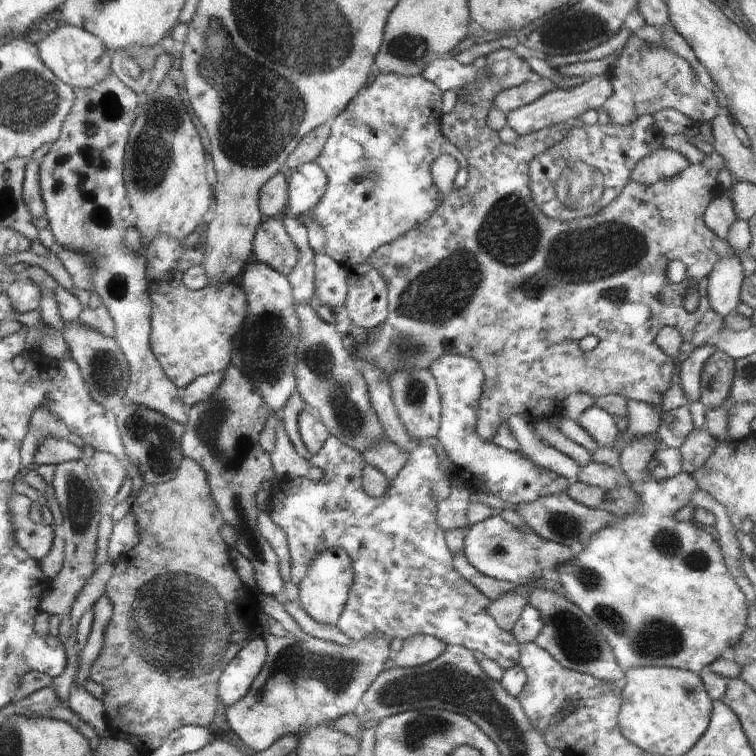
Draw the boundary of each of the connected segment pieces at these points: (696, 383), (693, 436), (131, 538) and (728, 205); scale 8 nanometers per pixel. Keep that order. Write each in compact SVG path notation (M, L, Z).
M702 344L696 348L680 366L680 385L688 401L695 402L701 396L701 373L706 365L706 360L718 350L714 346Z
M694 428L679 449L683 458L682 471L692 474L700 468L714 452L717 442L706 428Z
M128 513L112 528L107 552L112 560L121 559L126 553L134 549L139 542L139 529L134 514Z
M720 190L711 200L703 216L704 223L720 239L728 242L730 226L738 219L734 209L734 203L727 192Z

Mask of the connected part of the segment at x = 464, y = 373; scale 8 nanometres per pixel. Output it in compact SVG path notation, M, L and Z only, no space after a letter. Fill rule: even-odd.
M443 355L429 367L441 397L441 426L437 435L454 469L468 472L468 486L498 497L509 506L535 502L538 498L567 493L569 481L530 461L520 450L510 452L477 434L477 404L485 375L478 362L461 355Z

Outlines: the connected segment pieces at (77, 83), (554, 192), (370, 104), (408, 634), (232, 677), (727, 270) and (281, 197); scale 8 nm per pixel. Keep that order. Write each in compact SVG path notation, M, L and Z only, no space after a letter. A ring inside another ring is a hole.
M56 21L48 27L48 37L37 43L43 64L61 81L72 89L90 89L103 82L111 71L112 51L86 30Z
M652 115L640 116L628 125L597 123L594 126L570 126L566 140L554 144L529 163L532 201L546 217L556 221L572 222L597 214L620 195L632 177L636 164L660 148L663 148L663 134L656 128Z
M376 72L373 74L368 84L359 91L359 94L352 100L351 104L341 114L338 114L329 122L331 130L328 141L316 160L316 163L322 168L322 171L327 177L326 191L324 197L311 211L309 217L325 231L327 242L324 250L321 252L329 258L332 258L338 265L344 266L348 271L357 264L365 263L370 257L370 254L372 254L374 250L379 249L380 246L388 245L395 239L407 234L412 228L427 222L428 218L436 211L436 208L439 206L438 202L440 201L440 198L436 198L436 196L440 195L436 194L436 192L439 191L435 188L431 176L431 165L438 156L450 154L453 158L456 158L456 161L459 163L459 170L456 174L454 185L457 189L460 189L467 184L468 170L465 155L440 133L439 118L443 116L441 112L442 100L443 93L431 81L424 79L421 75L416 77L404 77L401 75L394 75L393 73Z
M330 435L323 448L309 459L309 464L322 473L321 479L305 477L288 479L280 484L271 494L272 521L287 537L287 548L290 558L290 577L298 585L304 580L304 574L310 564L322 552L333 547L347 552L353 565L353 584L348 601L340 614L336 626L352 641L364 638L398 638L406 640L418 634L431 635L442 640L446 645L459 645L479 650L485 658L500 664L502 670L518 665L518 643L533 642L542 631L542 618L531 605L527 604L521 612L512 633L497 626L486 612L490 600L470 585L453 568L453 552L445 542L445 532L437 524L437 504L448 499L452 482L439 468L439 459L435 448L430 445L412 446L406 465L398 472L396 479L389 482L385 496L375 498L364 492L361 482L365 461L360 451L353 450L339 437Z
M262 634L256 635L238 653L234 653L232 662L222 668L218 684L218 695L225 706L236 704L246 696L265 661L266 644Z
M736 254L720 258L708 276L707 298L712 310L724 318L736 312L741 302L743 266Z
M277 173L262 186L259 208L264 218L283 218L289 196L285 178L282 173Z

